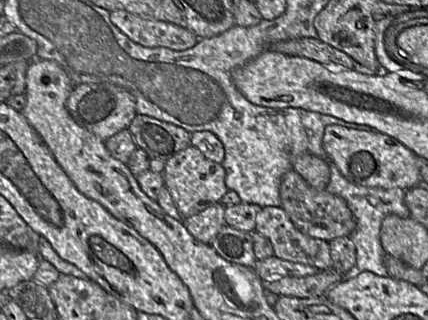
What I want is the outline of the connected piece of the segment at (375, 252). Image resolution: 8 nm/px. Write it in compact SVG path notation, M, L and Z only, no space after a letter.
M330 161L330 180L325 190L333 195L343 198L351 210L356 221L356 228L349 238L356 248L356 265L354 272L370 271L376 275L386 277L389 275L384 265L386 254L380 242L380 229L383 219L391 214L401 218L410 216L409 209L404 203L406 190L401 188L383 189L378 187L364 187L347 181Z

